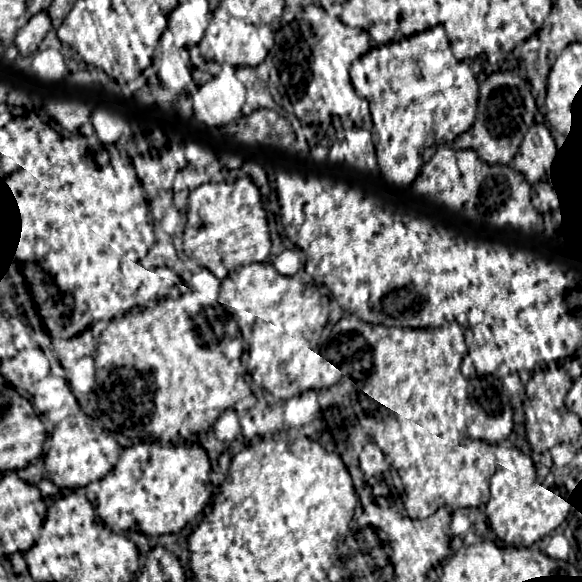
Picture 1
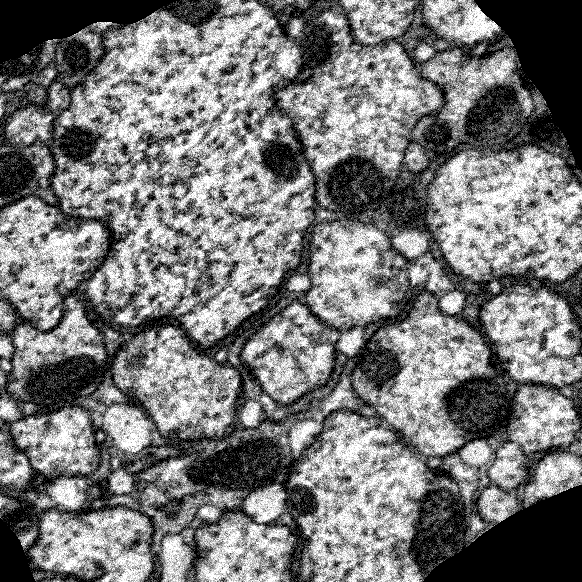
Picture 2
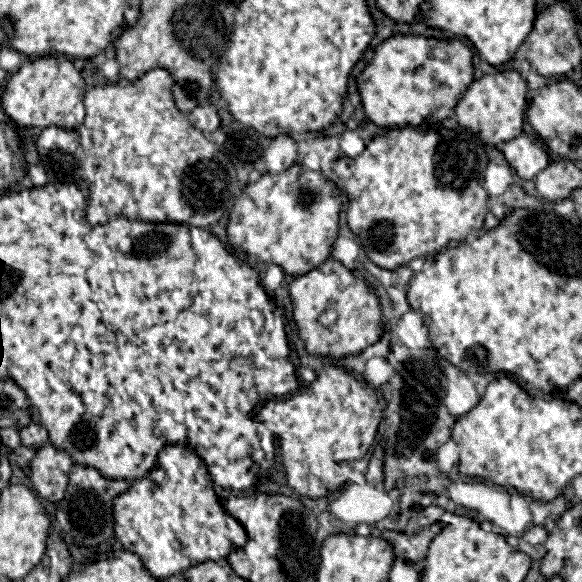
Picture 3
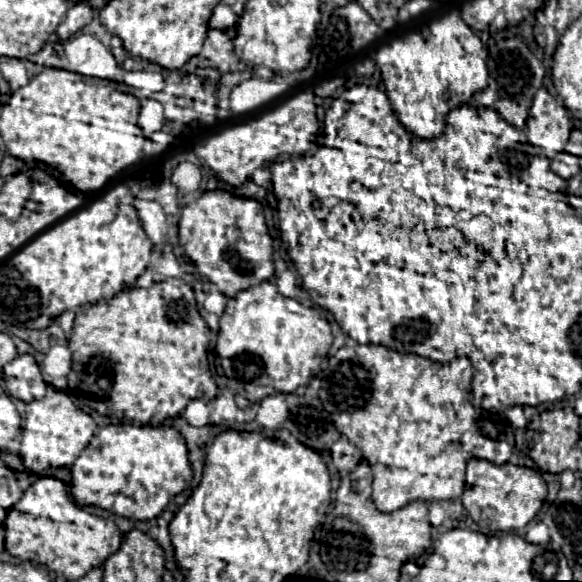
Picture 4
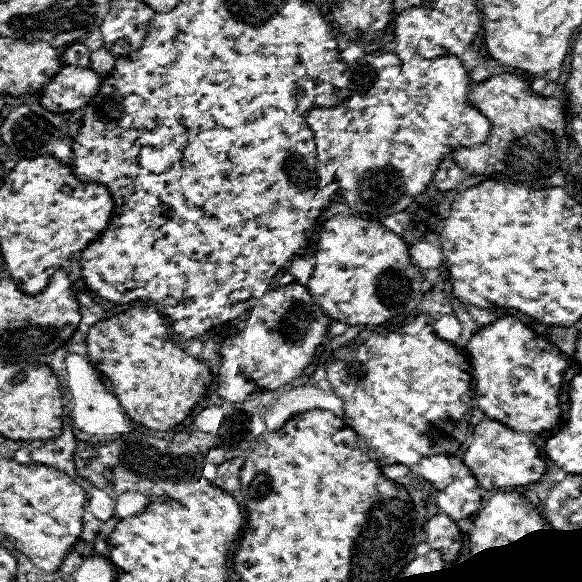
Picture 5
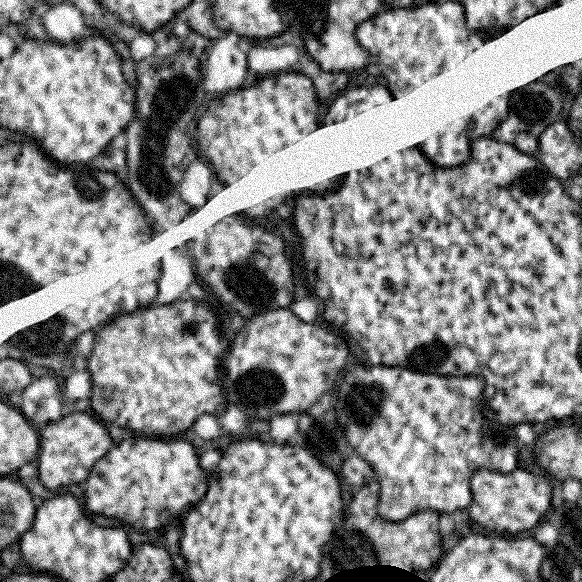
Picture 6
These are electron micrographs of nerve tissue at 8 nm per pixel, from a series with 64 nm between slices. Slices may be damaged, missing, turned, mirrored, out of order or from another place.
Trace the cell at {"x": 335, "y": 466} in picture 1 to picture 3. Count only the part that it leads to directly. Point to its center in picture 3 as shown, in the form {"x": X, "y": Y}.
{"x": 285, "y": 71}

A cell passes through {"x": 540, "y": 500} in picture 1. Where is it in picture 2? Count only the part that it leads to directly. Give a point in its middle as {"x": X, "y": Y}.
{"x": 380, "y": 5}

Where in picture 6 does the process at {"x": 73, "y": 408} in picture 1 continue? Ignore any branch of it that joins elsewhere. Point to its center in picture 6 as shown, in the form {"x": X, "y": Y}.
{"x": 42, "y": 402}

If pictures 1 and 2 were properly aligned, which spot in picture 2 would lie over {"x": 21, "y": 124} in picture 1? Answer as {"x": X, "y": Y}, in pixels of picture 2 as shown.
{"x": 313, "y": 581}

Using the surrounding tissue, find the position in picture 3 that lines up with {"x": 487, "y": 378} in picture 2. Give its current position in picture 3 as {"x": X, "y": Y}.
{"x": 435, "y": 139}

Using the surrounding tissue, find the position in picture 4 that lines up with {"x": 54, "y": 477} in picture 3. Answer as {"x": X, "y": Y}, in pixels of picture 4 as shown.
{"x": 546, "y": 119}

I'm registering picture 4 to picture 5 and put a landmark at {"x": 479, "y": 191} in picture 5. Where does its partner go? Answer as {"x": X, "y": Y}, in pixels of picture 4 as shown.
{"x": 322, "y": 481}

